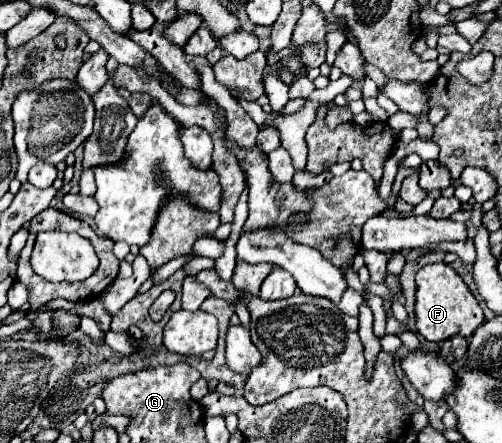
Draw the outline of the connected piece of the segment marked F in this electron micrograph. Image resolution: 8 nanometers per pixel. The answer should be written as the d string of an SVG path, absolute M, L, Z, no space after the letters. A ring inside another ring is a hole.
M432 263L416 273L416 327L424 339L442 343L448 337L462 335L468 339L476 327L484 321L482 307L478 299L470 293L468 285L448 263Z

